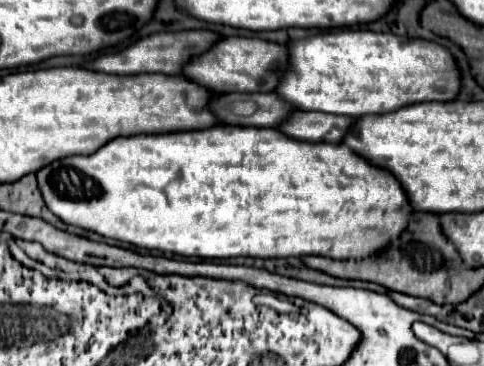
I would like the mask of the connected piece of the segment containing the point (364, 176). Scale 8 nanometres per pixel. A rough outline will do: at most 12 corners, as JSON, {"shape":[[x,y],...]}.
{"shape":[[213,126],[37,172],[197,258],[365,258],[413,208],[345,144]]}

